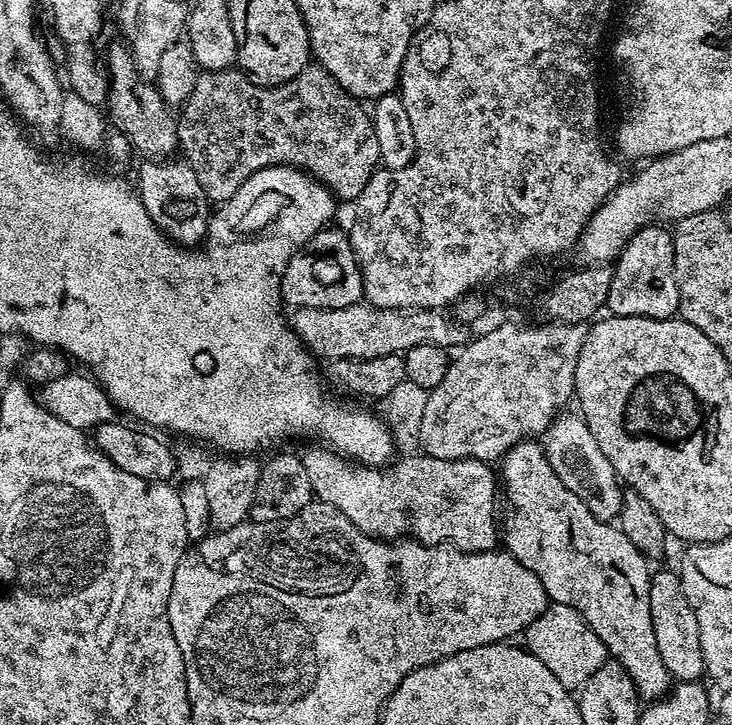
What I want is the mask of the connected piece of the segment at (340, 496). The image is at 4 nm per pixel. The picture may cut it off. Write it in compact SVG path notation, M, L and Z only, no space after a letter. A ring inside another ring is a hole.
M327 446L316 447L320 448L308 448L305 452L302 452L302 459L306 470L309 471L312 477L318 478L318 487L314 492L315 499L334 506L334 510L342 510L342 514L346 514L346 518L350 518L350 522L354 522L354 526L358 526L358 530L362 530L366 535L375 536L389 542L396 542L401 538L411 536L419 540L421 544L442 544L450 542L452 547L460 548L464 552L490 552L497 547L498 520L496 524L496 492L498 496L498 476L491 463L482 460L443 460L442 458L434 458L427 454L419 454L420 456L408 456L405 460L400 461L397 459L387 466L380 467L371 464L353 463L353 461L341 456L340 453L333 452Z

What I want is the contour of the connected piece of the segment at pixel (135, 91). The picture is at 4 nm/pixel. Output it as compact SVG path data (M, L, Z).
M123 42L112 44L108 48L108 64L106 60L106 73L108 79L108 99L106 101L108 107L112 110L110 118L116 122L117 131L127 137L131 147L141 152L141 157L150 160L163 160L171 157L177 151L180 139L176 133L177 117L174 115L173 109L162 98L162 94L156 89L155 83L147 80L145 76L141 76L138 66L134 66L132 51L128 45Z

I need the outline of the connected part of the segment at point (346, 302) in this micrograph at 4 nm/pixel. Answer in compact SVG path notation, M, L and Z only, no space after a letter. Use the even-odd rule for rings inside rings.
M336 226L326 227L295 252L284 271L280 295L283 303L292 308L341 308L361 303L364 300L364 282L347 231L339 232Z

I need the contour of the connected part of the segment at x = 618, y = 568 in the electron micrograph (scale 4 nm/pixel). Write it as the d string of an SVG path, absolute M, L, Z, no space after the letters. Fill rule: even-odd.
M532 438L521 440L504 455L500 466L502 492L508 495L508 521L502 524L503 547L522 562L526 570L536 575L551 603L570 606L580 612L590 630L605 643L609 657L630 674L641 701L655 702L667 696L674 681L666 670L666 662L662 662L662 654L658 654L654 622L650 622L652 572L648 557L641 554L630 538L626 538L620 527L590 514L586 502L582 502L574 490L566 490L566 486L562 486L562 478L554 474L554 466L550 466L546 458L543 443Z

